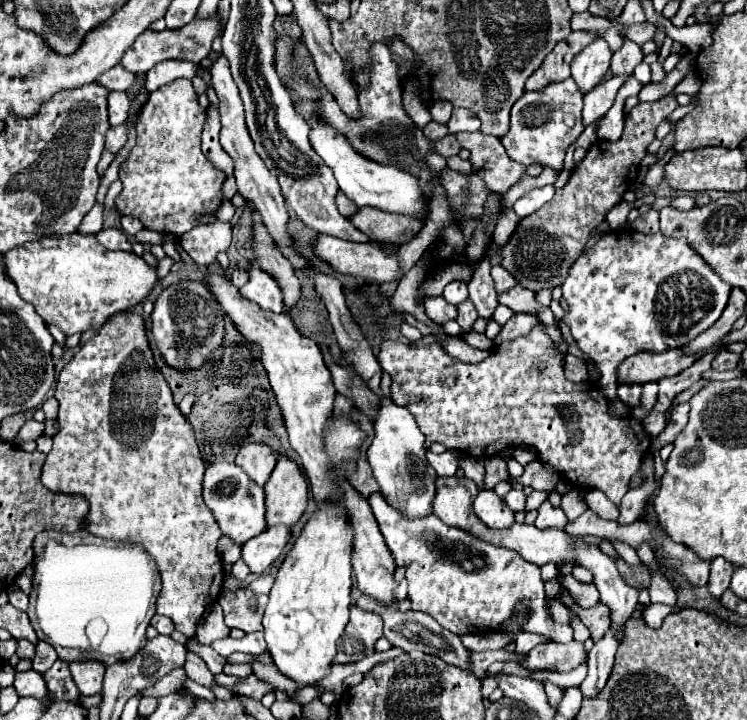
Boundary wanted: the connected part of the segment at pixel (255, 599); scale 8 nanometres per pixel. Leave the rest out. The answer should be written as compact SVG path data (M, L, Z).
M241 587L237 591L221 591L217 601L223 607L227 627L241 629L245 633L263 631L261 619L269 601L267 595L257 595L251 589Z

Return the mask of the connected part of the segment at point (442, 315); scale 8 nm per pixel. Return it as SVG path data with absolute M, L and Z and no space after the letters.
M427 297L425 299L425 313L435 323L445 323L457 319L457 307L447 303L443 297Z

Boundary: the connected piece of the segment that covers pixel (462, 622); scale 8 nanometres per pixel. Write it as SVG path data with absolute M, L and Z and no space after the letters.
M379 493L369 497L369 505L395 565L405 567L407 597L413 611L431 615L455 635L467 635L497 631L507 619L513 619L515 607L523 603L527 607L527 623L521 625L521 631L549 637L549 641L555 643L573 641L573 627L555 623L549 613L537 565L527 563L511 549L495 547L459 527L445 525L433 513L419 519L403 515L403 521L399 523L399 511L385 503Z

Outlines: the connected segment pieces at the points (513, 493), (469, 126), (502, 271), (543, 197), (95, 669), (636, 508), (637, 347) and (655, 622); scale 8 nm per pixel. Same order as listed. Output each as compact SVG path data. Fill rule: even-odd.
M511 489L505 497L503 497L503 503L513 509L513 511L523 511L525 507L525 493L523 491L517 491L517 489Z
M453 109L453 117L447 123L449 133L461 133L461 131L479 131L479 119L475 113L467 109Z
M493 265L491 277L493 277L493 281L495 281L495 291L497 291L497 293L505 293L505 291L509 291L511 287L517 285L517 281L513 279L513 275L511 275L505 267L501 267L501 265Z
M545 185L545 187L533 189L533 191L529 191L527 195L523 195L521 199L517 199L517 201L515 201L513 211L523 219L523 217L531 215L533 211L537 211L539 207L543 207L545 203L549 203L553 195L555 195L553 185Z
M83 661L83 663L71 663L71 677L75 685L79 687L81 695L97 695L103 689L103 675L105 675L105 665L99 661Z
M651 455L643 459L641 469L643 469L643 473L645 473L645 481L643 481L641 487L627 491L627 495L621 499L621 505L619 505L621 515L619 515L619 519L617 519L619 525L629 525L629 523L633 523L633 521L643 513L649 495L655 491L655 479L653 479L653 471L655 471L655 469L653 469L653 457L651 457Z
M619 229L601 237L569 269L563 283L569 311L564 311L559 301L552 301L550 309L557 329L559 321L565 323L577 347L601 369L599 393L613 399L617 395L615 367L623 359L639 351L661 353L685 347L721 317L729 293L731 285L713 271L687 239Z
M677 604L673 607L667 605L649 605L647 609L643 609L641 619L643 619L649 627L659 629L659 627L661 627L661 623L663 623L663 619L665 619L669 613L673 613L673 611L677 610Z

